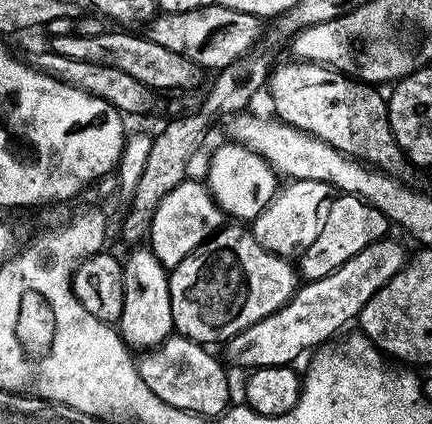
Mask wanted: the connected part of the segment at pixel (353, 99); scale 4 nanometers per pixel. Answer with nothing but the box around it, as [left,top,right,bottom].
[267,59,407,175]

